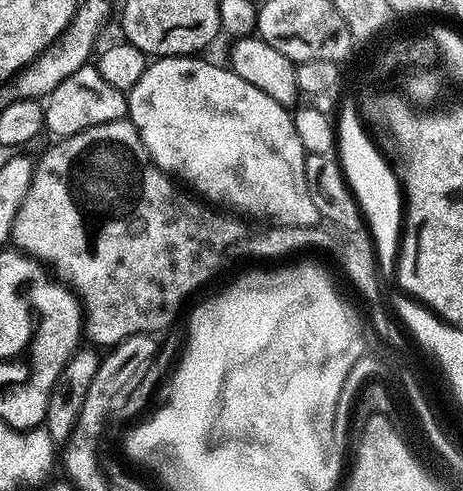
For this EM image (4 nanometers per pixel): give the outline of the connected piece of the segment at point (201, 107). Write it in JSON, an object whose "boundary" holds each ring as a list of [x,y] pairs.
{"boundary":[[[189,55],[153,60],[136,86],[127,90],[127,120],[138,131],[153,163],[213,206],[237,214],[265,217],[273,226],[320,225],[320,212],[318,207],[314,207],[314,199],[310,199],[310,191],[306,187],[306,154],[292,122],[293,114],[270,99],[266,91],[258,91],[258,87],[246,83],[246,79],[232,72],[231,68],[224,66],[223,69],[200,59]]]}

